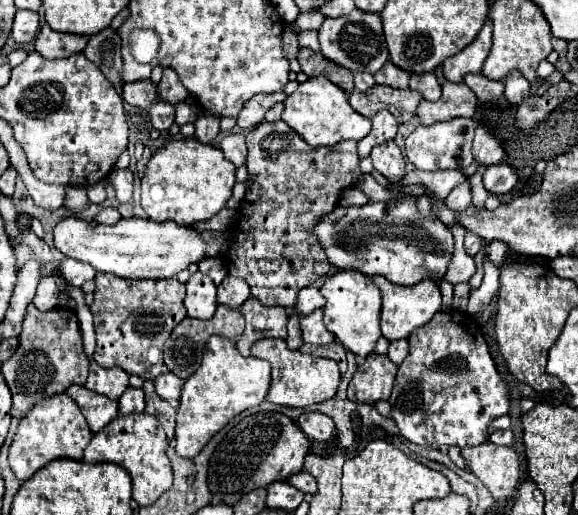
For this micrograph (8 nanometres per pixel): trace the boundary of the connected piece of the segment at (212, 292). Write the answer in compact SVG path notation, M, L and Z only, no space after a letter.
M200 272L192 274L190 280L186 282L186 298L184 298L188 316L208 320L214 316L216 304L218 304L216 302L216 284Z

